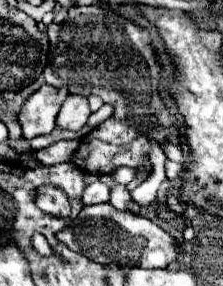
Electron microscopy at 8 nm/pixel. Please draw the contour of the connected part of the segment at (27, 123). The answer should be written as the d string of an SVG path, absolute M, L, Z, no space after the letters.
M42 84L26 100L18 116L26 140L48 134L56 128L56 116L60 112L62 102L68 98L68 94L70 94L68 88L54 88L50 84Z

